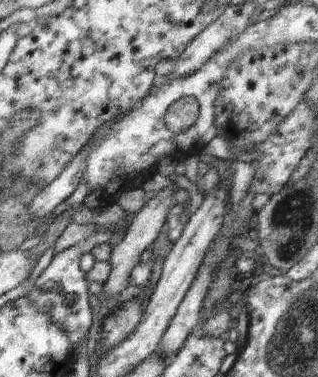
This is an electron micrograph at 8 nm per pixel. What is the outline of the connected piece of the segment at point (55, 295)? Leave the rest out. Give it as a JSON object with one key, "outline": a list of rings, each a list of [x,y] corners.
{"outline":[[[96,229],[88,239],[80,241],[78,245],[70,247],[61,253],[55,255],[54,259],[44,272],[36,279],[34,289],[28,293],[28,299],[32,305],[48,315],[52,323],[56,323],[66,335],[71,345],[76,347],[76,351],[82,349],[82,339],[88,335],[90,329],[94,327],[93,311],[89,303],[89,289],[85,273],[82,272],[80,257],[85,253],[91,253],[94,245],[107,243],[114,233],[110,229]]]}

